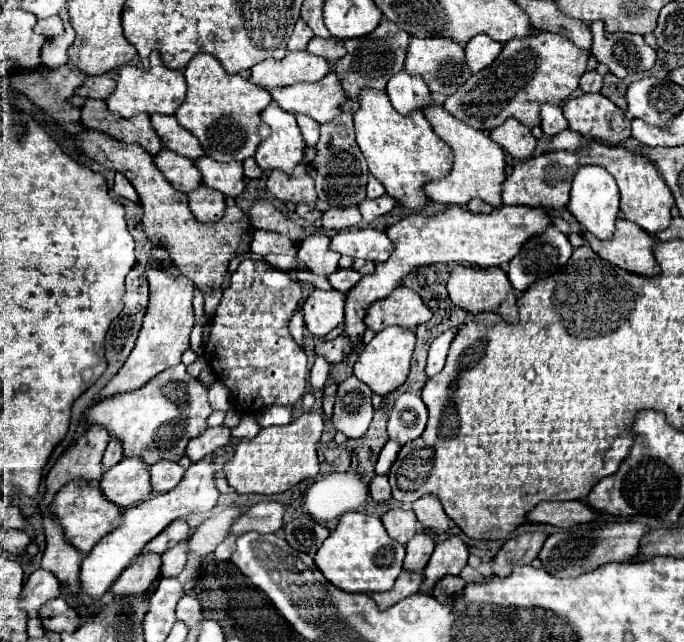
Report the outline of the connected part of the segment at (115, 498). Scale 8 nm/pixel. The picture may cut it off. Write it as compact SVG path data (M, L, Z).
M125 456L119 464L109 468L101 478L101 490L105 498L121 508L131 508L143 502L151 494L149 466L143 458Z

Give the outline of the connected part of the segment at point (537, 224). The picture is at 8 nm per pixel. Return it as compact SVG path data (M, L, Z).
M453 206L433 216L413 214L399 220L397 224L387 228L387 236L395 244L391 256L385 262L377 262L375 272L363 276L359 284L347 292L343 334L351 338L353 344L359 344L363 332L367 330L363 322L367 306L389 296L391 290L397 288L401 280L415 268L429 264L471 264L479 268L503 266L519 252L529 236L543 232L549 224L549 216L541 208L527 206L499 206L493 208L491 214L473 214L467 208Z

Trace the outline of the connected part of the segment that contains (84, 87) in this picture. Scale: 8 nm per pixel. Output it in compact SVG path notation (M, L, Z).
M105 72L105 74L99 74L99 76L87 76L87 80L75 90L77 96L83 96L83 98L99 98L99 100L105 100L109 98L109 94L115 90L115 72Z

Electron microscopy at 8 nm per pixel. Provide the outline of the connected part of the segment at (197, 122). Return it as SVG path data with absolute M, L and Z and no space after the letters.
M207 52L195 54L183 74L187 80L187 96L175 112L177 122L197 136L207 156L219 162L241 162L253 156L257 146L270 134L269 127L259 120L259 112L271 104L269 92L239 74L227 74L219 60Z

